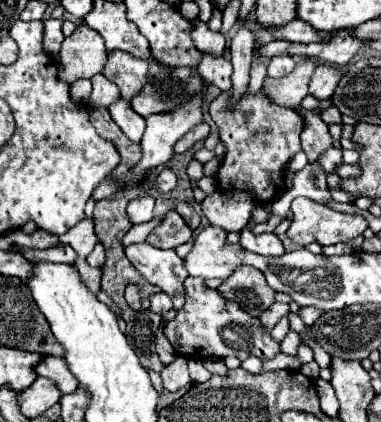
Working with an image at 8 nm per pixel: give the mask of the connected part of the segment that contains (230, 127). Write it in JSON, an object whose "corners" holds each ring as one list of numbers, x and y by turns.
{"corners":[[221,92,209,106,209,114,213,118,213,122,219,128,219,138,221,142,225,142,227,152,225,158,221,162,221,168,217,172,217,182,221,184,223,192,233,192,233,190,245,190,251,192,255,196,259,196,259,204,263,202,271,202,275,196,281,196,285,192,283,188,283,164,287,164,299,150,301,150,301,130,303,130,303,118,293,112,291,108,277,108,277,104,269,104,269,100,265,100,265,92,245,92,245,96,241,96,241,100,237,102,237,108,233,108,233,112,229,112,229,92]]}

